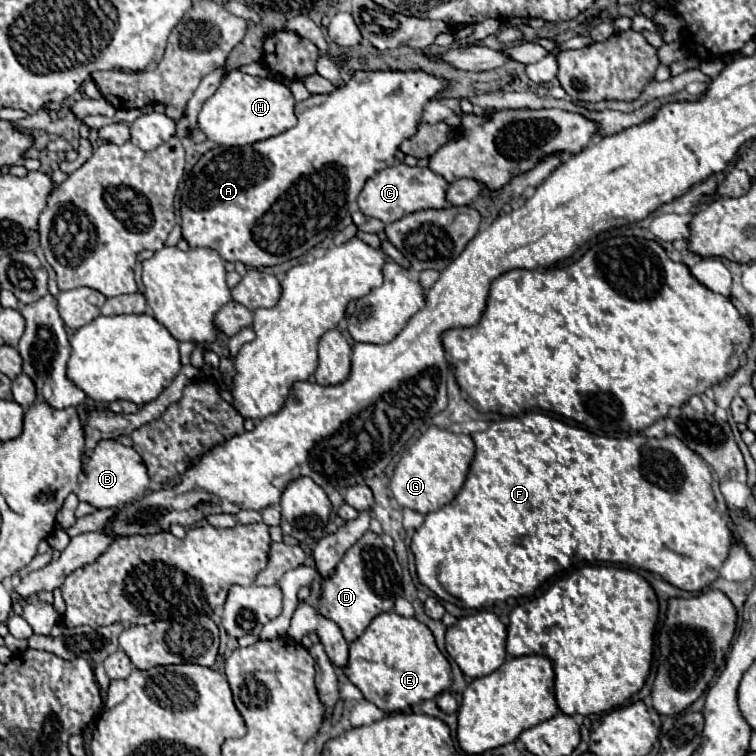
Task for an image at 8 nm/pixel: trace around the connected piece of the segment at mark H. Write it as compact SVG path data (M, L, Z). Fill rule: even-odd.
M230 71L218 91L202 105L198 115L198 127L206 137L218 145L252 145L256 141L280 135L296 125L294 97L290 89L272 79L258 79L242 71Z

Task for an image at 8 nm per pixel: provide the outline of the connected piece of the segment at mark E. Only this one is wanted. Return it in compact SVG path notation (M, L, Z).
M380 613L378 617L372 619L368 629L362 633L362 637L358 637L358 641L354 641L350 645L350 661L348 661L348 667L344 669L344 673L362 691L364 699L372 701L384 713L394 713L394 709L404 711L408 707L418 705L418 701L434 699L436 695L446 691L452 681L450 663L436 647L432 631L426 625L422 625L420 621L406 619L398 613Z

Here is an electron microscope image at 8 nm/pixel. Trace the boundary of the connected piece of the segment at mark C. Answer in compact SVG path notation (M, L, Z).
M396 163L392 167L382 169L380 173L376 173L366 181L362 193L358 195L358 205L366 217L374 217L384 223L390 223L416 211L450 207L446 199L446 191L448 191L446 179L430 171L428 167L408 167L406 163Z

